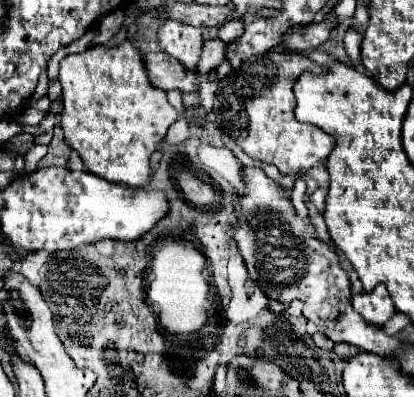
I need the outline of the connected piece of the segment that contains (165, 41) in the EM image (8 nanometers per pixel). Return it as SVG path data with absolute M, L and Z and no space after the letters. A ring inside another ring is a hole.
M165 20L165 24L157 30L157 42L167 54L183 62L183 66L195 68L203 46L203 36L201 28L189 26L187 22Z

